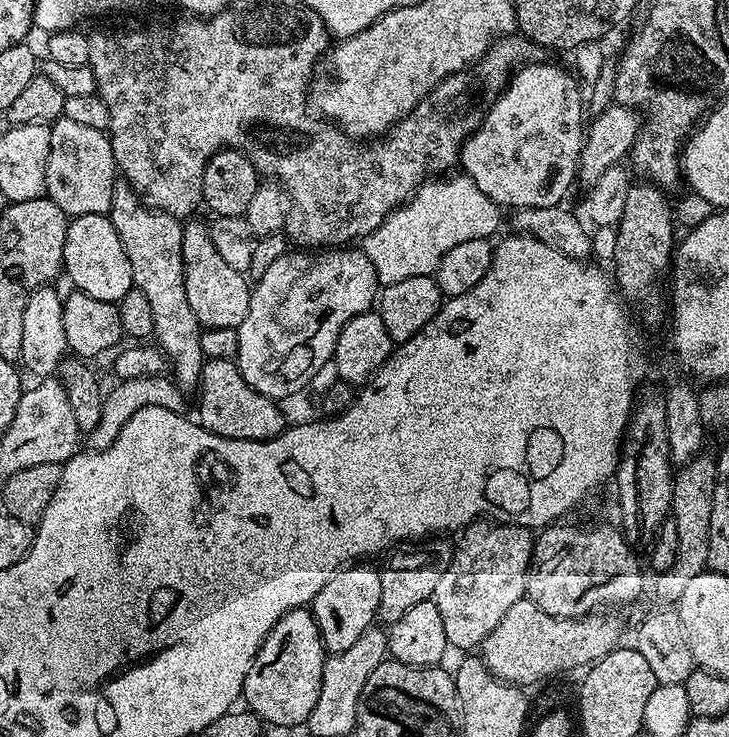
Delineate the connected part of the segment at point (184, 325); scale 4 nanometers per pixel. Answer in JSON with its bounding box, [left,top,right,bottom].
[110,178,206,390]

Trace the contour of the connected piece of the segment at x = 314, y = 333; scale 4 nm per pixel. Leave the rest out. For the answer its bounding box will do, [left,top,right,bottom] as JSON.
[234,246,377,402]

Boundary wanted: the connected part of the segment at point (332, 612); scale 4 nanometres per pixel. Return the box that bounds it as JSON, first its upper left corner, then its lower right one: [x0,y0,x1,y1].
[310,562,382,653]

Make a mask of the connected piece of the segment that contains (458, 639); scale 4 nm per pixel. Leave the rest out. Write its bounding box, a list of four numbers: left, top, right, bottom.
[436,518,534,650]

